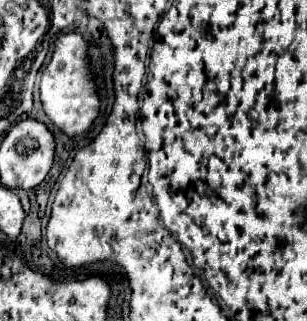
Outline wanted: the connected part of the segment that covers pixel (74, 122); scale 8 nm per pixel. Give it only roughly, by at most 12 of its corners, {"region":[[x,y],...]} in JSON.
{"region":[[58,34],[40,80],[52,124],[84,134],[100,102],[88,44]]}

